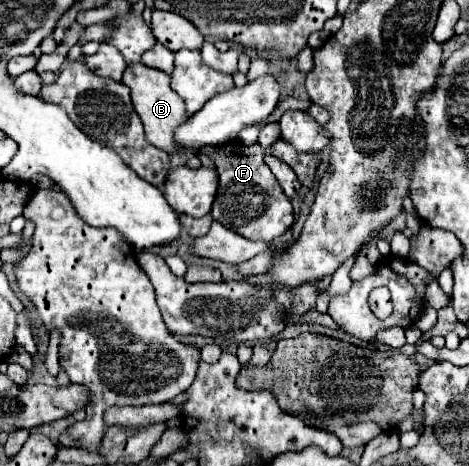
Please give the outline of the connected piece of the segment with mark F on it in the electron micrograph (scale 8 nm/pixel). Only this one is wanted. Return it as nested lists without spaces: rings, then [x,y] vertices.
[[[224,144],[224,146],[204,148],[202,152],[212,156],[220,176],[218,196],[210,212],[216,222],[238,232],[248,240],[264,240],[268,244],[280,238],[292,226],[294,210],[290,198],[282,192],[278,180],[266,166],[264,148],[260,144],[252,144],[252,146]]]

